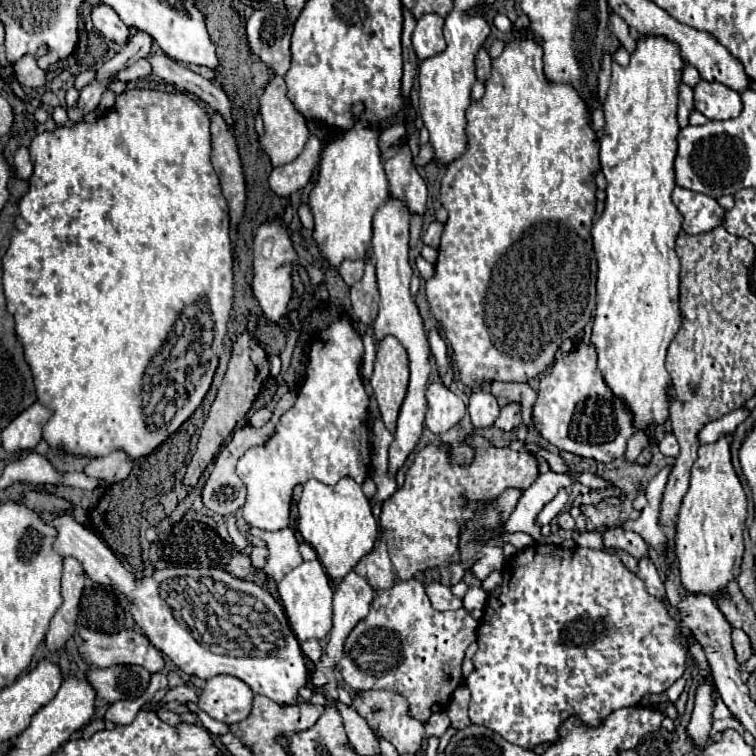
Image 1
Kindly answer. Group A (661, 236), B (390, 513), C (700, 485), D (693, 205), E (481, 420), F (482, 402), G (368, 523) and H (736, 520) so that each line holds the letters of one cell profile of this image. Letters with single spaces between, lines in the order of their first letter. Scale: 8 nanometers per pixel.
A
B
C H
D
E F
G

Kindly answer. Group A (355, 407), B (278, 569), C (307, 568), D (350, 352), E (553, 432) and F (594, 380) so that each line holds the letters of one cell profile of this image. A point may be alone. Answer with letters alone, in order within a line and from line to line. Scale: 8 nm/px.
A D
B
C
E F

